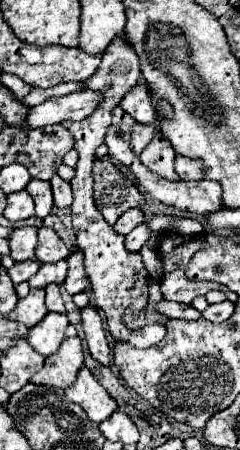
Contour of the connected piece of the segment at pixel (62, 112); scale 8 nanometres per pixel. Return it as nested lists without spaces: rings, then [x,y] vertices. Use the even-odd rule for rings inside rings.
[[[83,89],[65,97],[47,99],[45,103],[31,107],[27,113],[27,123],[35,127],[45,127],[53,123],[69,121],[83,121],[91,115],[91,111],[101,103],[101,93],[93,93],[91,89]]]

